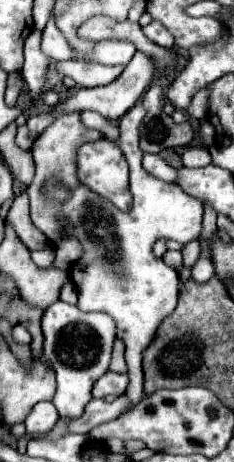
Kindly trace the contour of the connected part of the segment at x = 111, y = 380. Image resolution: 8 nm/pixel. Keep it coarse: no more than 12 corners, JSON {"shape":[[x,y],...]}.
{"shape":[[106,372],[94,384],[92,396],[122,396],[126,374]]}

